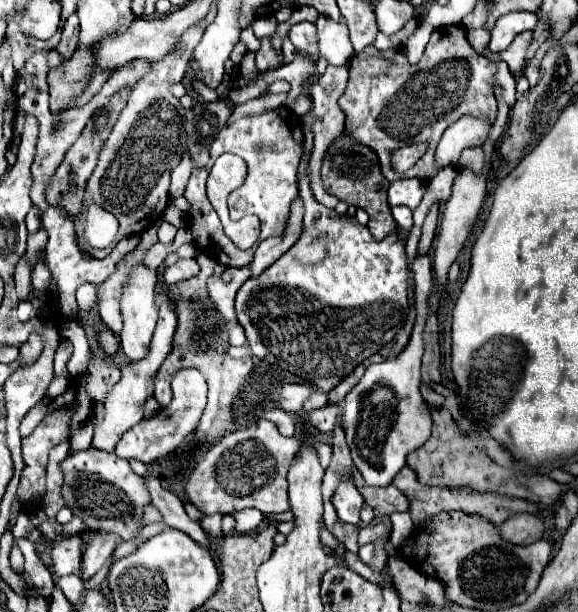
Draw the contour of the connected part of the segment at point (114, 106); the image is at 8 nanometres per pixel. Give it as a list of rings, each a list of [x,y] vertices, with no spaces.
[[[119,91],[117,95],[111,97],[111,101],[99,109],[91,119],[89,123],[85,125],[81,137],[73,143],[73,147],[67,151],[63,163],[59,165],[51,185],[49,185],[49,191],[47,191],[47,201],[51,205],[57,205],[57,207],[63,207],[71,217],[77,217],[81,213],[81,207],[83,207],[83,191],[85,191],[85,183],[89,181],[89,175],[93,173],[93,169],[97,167],[97,155],[99,151],[103,149],[105,145],[105,139],[109,137],[113,125],[117,123],[117,117],[121,113],[121,109],[125,107],[127,103],[127,97],[129,97],[129,91]]]

